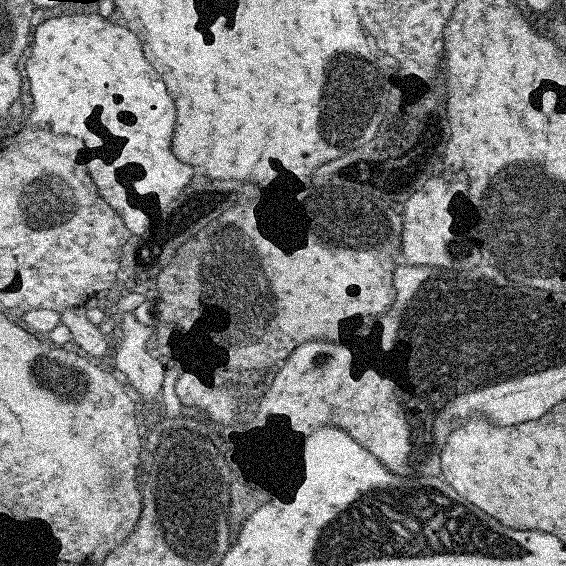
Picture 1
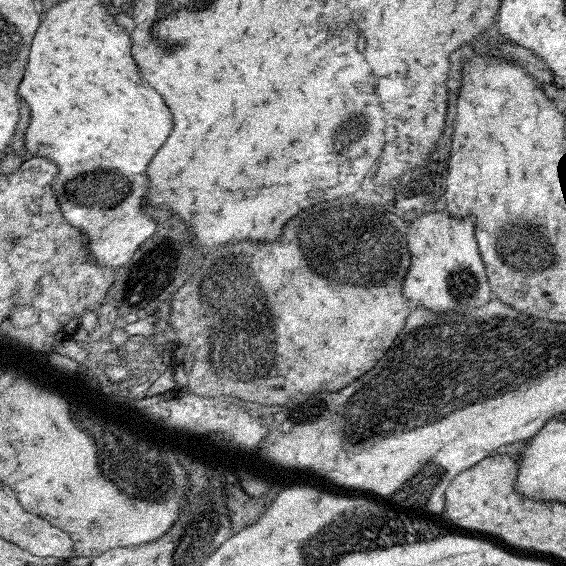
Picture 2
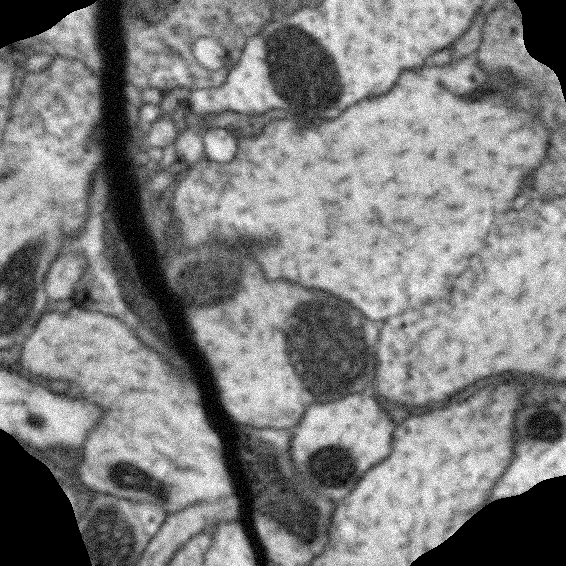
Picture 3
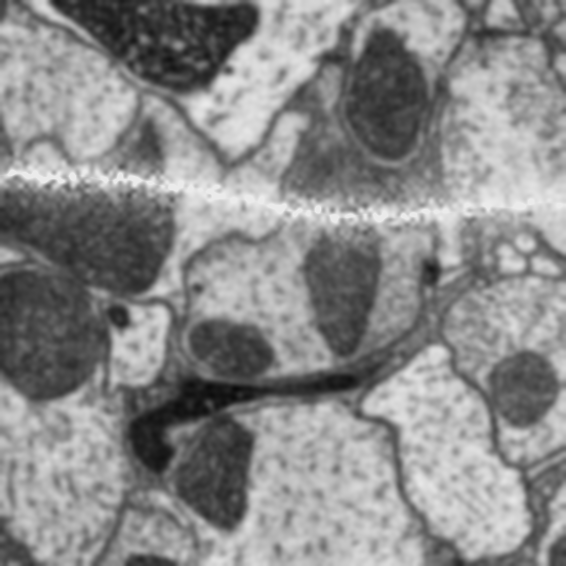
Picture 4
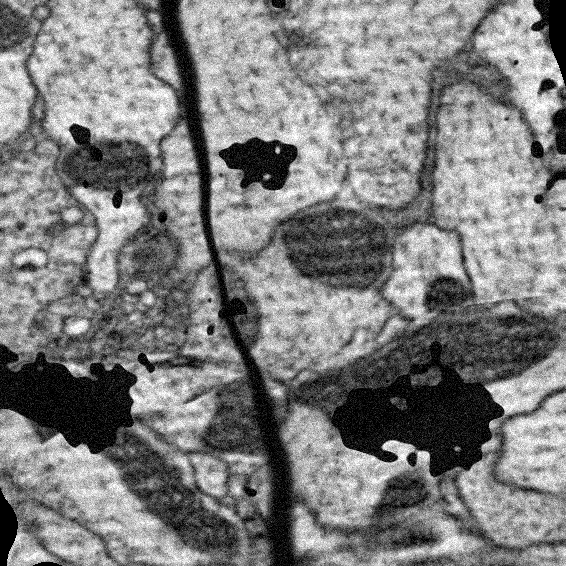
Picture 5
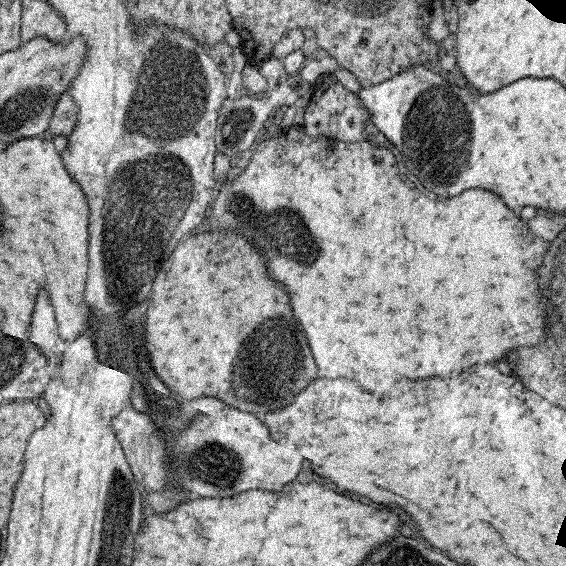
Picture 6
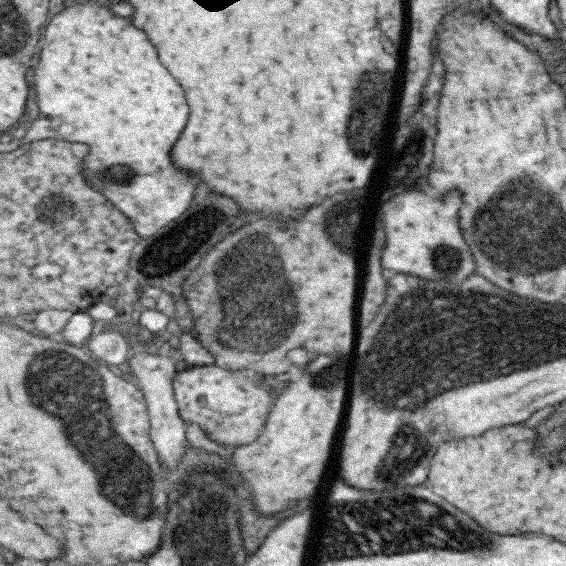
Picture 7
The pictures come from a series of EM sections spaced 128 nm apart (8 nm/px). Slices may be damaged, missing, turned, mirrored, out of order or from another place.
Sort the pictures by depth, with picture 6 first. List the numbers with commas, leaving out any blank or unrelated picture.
6, 3, 5, 2, 7, 1, 4

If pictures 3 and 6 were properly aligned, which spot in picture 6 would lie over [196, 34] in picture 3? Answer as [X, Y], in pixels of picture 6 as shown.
[381, 41]

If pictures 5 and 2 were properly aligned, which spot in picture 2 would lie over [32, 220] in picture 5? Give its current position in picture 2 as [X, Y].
[17, 250]

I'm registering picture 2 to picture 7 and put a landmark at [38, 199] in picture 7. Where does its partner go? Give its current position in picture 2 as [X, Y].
[20, 227]

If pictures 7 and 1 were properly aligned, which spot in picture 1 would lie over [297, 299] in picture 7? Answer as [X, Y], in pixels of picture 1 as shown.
[280, 297]

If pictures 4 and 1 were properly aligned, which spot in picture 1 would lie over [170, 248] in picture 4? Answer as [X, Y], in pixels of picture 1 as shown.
[408, 309]

